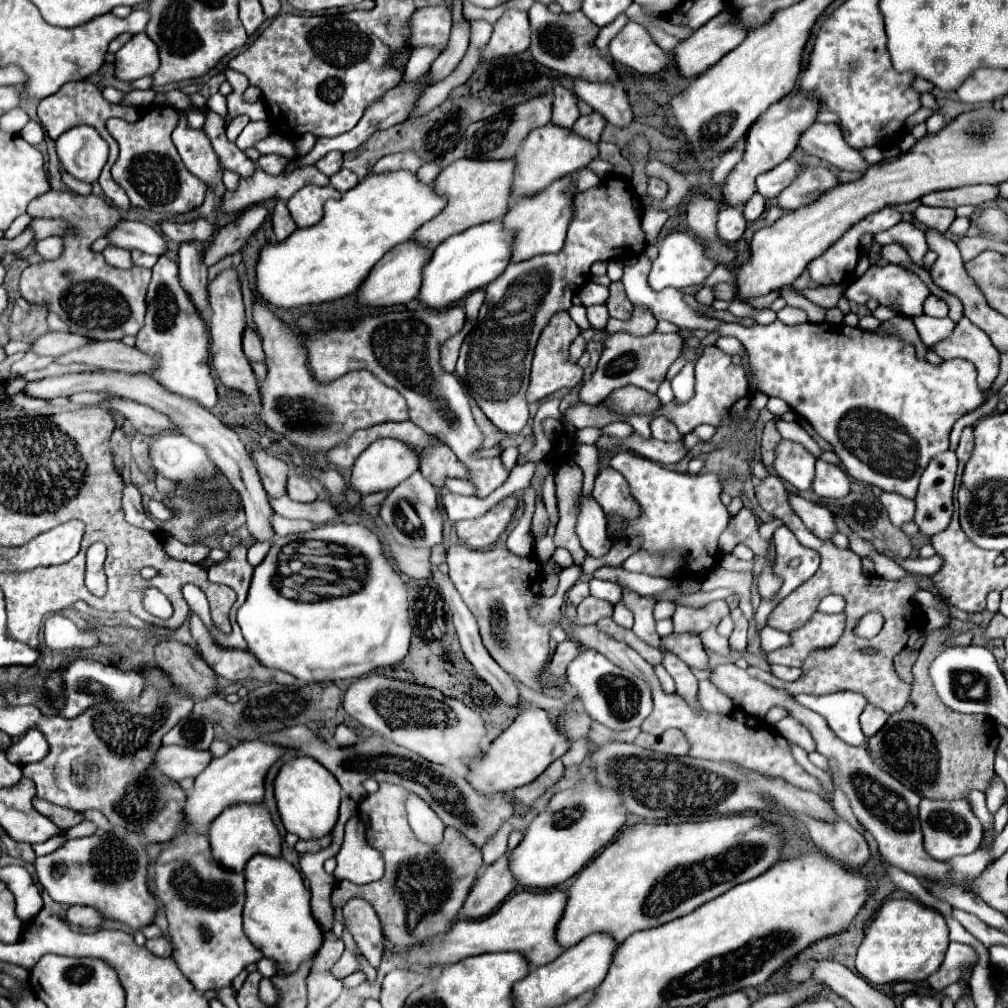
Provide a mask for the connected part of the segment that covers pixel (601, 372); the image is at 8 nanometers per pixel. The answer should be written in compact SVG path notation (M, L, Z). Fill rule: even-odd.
M617 331L613 335L609 335L605 339L605 349L603 355L599 359L597 371L593 373L591 381L587 381L581 387L581 401L589 403L589 405L597 405L601 401L605 401L605 397L619 387L625 385L637 385L645 391L657 393L659 385L665 381L667 369L671 367L671 363L679 357L683 347L683 339L677 333L659 333L653 331L645 337L635 337L629 331Z

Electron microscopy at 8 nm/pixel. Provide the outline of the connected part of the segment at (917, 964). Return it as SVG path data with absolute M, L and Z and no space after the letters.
M891 899L869 925L859 945L855 967L861 977L875 985L897 981L923 981L941 967L949 945L949 931L939 911L917 903L915 899Z

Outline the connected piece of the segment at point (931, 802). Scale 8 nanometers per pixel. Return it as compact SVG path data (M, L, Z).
M923 797L919 805L919 819L923 827L923 837L925 837L925 851L937 861L947 861L949 857L955 857L955 855L973 853L981 845L981 839L983 839L981 821L973 815L965 799L941 801L941 799Z

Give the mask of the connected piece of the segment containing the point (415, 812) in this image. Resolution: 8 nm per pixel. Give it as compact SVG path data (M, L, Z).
M409 793L405 799L405 809L407 809L409 825L421 841L425 841L425 843L439 843L441 841L445 825L419 795Z

